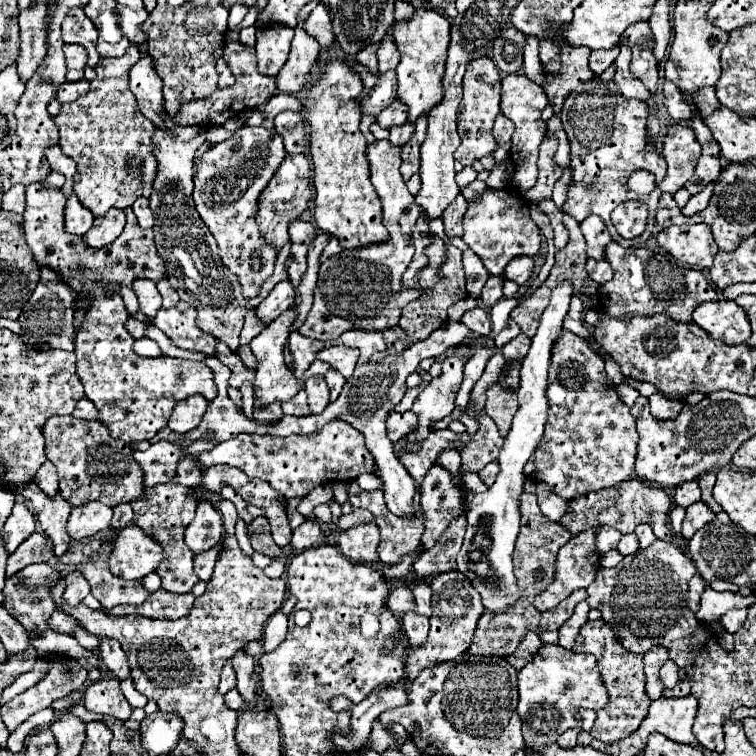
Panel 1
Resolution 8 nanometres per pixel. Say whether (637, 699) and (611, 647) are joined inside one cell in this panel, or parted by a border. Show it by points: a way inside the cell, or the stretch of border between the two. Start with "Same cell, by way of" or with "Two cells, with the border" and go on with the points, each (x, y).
Same cell, by way of (634, 683), (617, 673)

